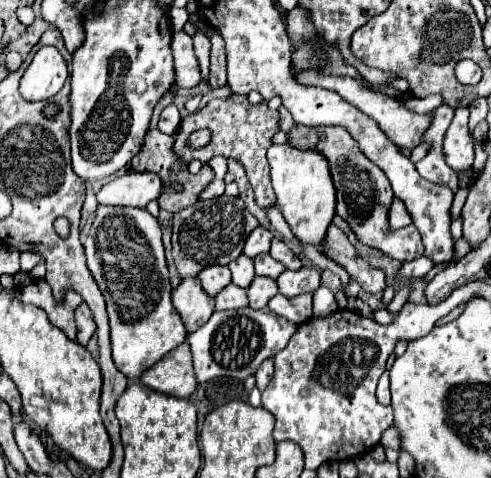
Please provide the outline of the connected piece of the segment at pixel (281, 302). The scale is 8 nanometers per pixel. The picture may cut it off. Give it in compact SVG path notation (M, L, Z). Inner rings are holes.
M303 293L299 297L293 297L293 299L287 299L283 295L275 295L267 307L275 313L275 315L281 315L293 323L305 323L311 319L311 293Z

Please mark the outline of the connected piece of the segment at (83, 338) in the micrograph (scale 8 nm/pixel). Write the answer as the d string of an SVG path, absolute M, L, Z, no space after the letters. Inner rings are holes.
M81 303L77 307L75 323L77 323L77 341L81 345L87 345L87 341L95 333L95 321L93 321L93 315L91 315L91 311L89 311L89 307L85 303Z

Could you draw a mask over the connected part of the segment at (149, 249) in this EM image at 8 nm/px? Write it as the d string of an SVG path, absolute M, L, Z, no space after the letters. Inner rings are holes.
M99 205L83 245L87 267L107 301L113 361L129 379L135 379L187 337L183 321L171 303L161 225L147 209Z

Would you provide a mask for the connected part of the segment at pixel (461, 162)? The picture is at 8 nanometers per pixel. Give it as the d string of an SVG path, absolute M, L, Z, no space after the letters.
M457 109L455 117L445 133L443 153L447 165L453 171L463 171L473 165L475 159L475 143L469 131L469 109Z

